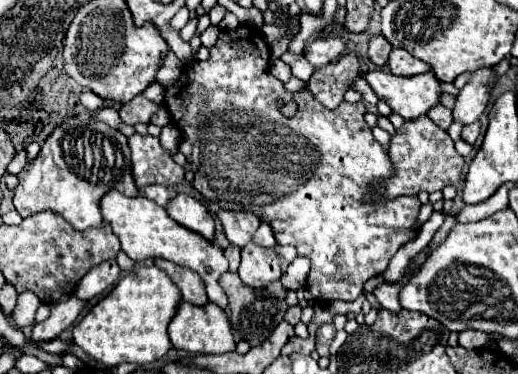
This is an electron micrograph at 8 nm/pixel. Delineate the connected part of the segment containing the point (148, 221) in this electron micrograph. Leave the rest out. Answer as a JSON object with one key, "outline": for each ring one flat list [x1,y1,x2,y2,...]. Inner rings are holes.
{"outline":[[107,191,107,195,101,197,101,215,103,219,111,225,113,233,119,237,121,241,121,251,127,253,129,259,133,261,143,261,143,259,167,259,175,265,181,267,189,267,195,273,199,273,199,277,203,279,205,287,207,287,207,295,209,301,219,305,221,309,229,307,227,295,225,291,219,287,217,279,223,271,227,271,227,259,223,255,223,249,215,247,213,243,203,241,201,235,195,235,193,231,185,231,179,223,175,223,167,211,163,207,159,207,155,201,147,199,145,195,137,195,137,197,127,197,119,191]]}

